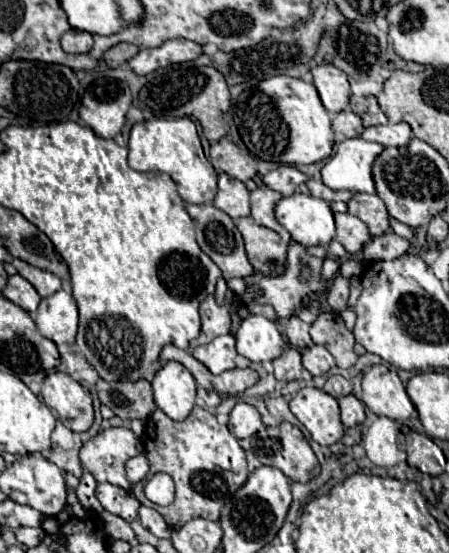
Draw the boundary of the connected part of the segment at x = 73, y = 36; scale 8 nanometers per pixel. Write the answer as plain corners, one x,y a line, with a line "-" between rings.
71,28
69,32
63,34
61,46
69,54
85,54
85,52
89,52
93,48
93,36
89,32
81,32
81,30

